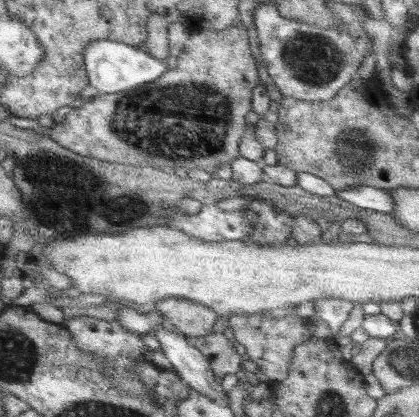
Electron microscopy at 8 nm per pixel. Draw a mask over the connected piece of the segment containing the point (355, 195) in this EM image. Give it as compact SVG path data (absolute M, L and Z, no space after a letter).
M361 186L348 190L337 191L336 197L361 207L363 211L389 213L394 209L394 199L390 191L369 186Z

